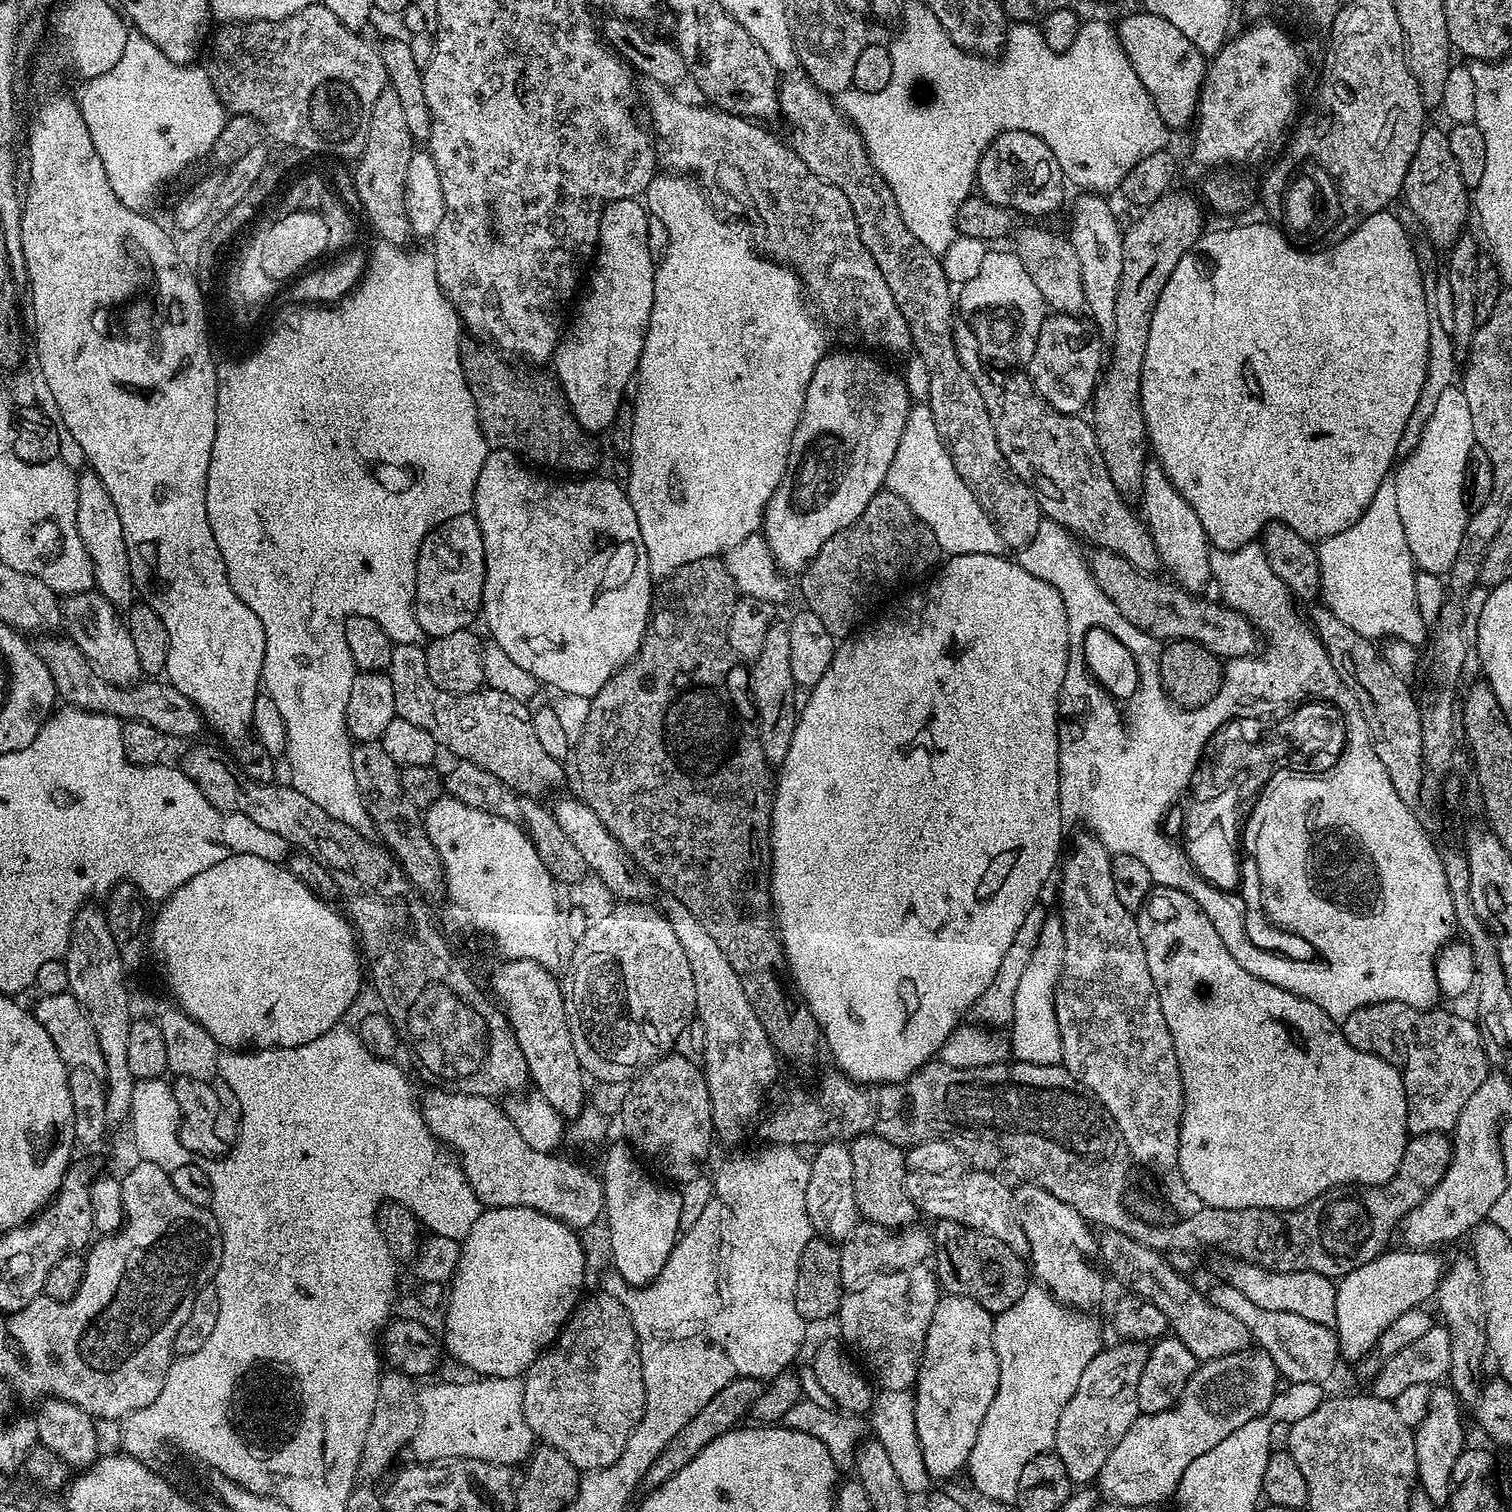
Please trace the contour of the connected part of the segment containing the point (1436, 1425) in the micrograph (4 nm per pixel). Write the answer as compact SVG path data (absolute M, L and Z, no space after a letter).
M1433 1387L1429 1394L1429 1408L1426 1410L1425 1417L1414 1428L1418 1484L1423 1492L1440 1506L1448 1503L1448 1493L1452 1491L1454 1462L1466 1447L1464 1424L1460 1421L1460 1409L1462 1409L1461 1403L1450 1387Z

